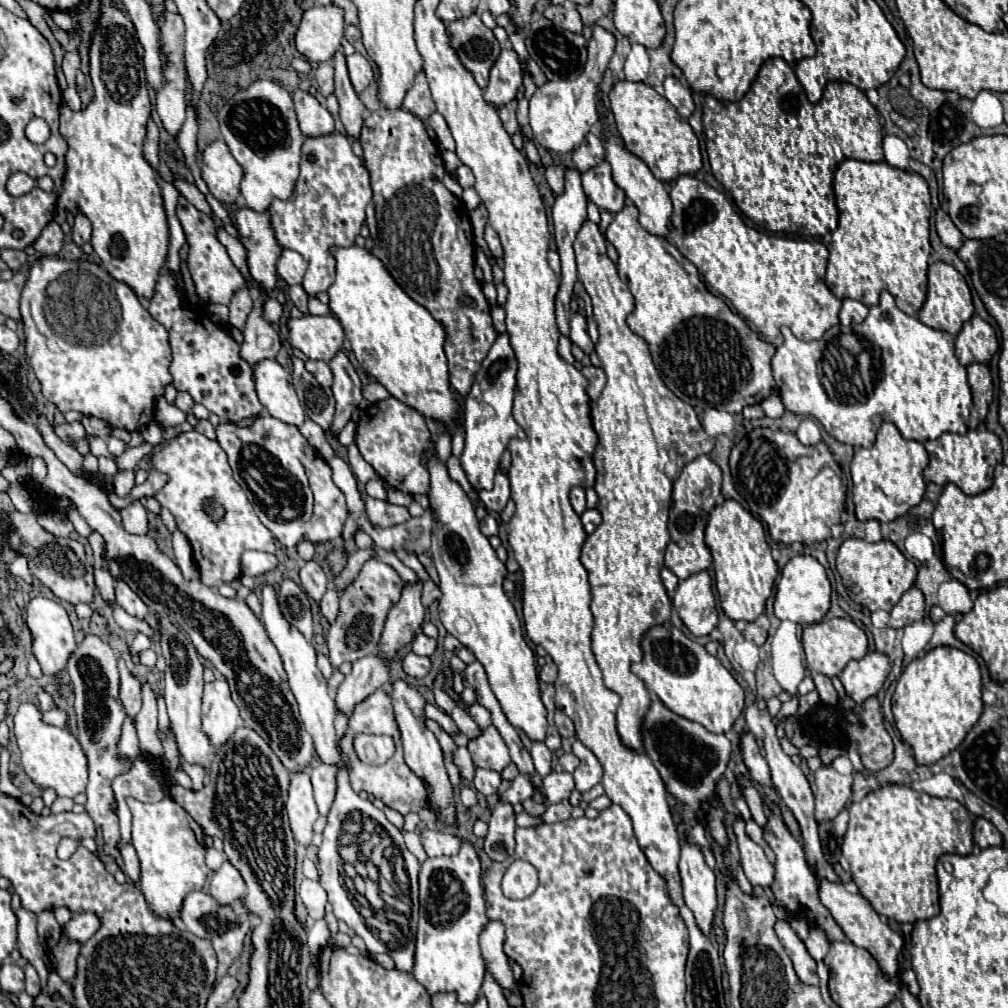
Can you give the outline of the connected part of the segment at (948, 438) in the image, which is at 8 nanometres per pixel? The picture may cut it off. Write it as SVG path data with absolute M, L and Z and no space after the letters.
M974 429L974 431L968 431L966 435L944 433L934 441L926 441L924 447L930 455L930 465L924 471L924 479L932 481L936 485L954 483L966 495L978 495L978 493L990 489L990 485L994 481L994 467L996 467L996 463L1002 461L1000 439L988 429L982 429L982 431Z

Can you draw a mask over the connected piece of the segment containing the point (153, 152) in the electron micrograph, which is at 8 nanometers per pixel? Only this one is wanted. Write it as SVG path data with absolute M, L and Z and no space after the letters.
M150 119L146 125L148 137L144 141L144 159L152 165L152 169L158 173L158 125Z

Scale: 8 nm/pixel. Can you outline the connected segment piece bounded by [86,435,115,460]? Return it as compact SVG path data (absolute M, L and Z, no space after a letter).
M86 435L86 438L90 446L91 454L93 454L96 457L106 456L113 460L115 459L114 457L112 457L112 455L110 455L110 452L107 449L105 438L90 435Z

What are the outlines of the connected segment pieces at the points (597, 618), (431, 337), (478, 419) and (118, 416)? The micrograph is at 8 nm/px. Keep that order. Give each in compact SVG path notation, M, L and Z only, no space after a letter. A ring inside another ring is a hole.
M586 221L582 225L576 241L576 263L578 275L592 297L594 319L598 325L598 343L596 353L602 361L602 369L606 373L606 387L592 409L592 423L598 435L598 445L594 451L594 467L596 467L596 483L594 491L598 495L596 509L602 515L600 527L588 535L582 547L582 565L588 571L590 585L592 585L592 615L594 615L594 629L592 629L592 651L604 675L604 685L622 697L618 707L618 733L624 745L642 751L642 737L638 733L638 725L650 707L650 693L640 677L630 673L630 665L642 661L642 649L638 649L638 641L642 633L650 629L650 625L662 625L670 617L670 599L660 579L660 567L664 567L664 551L670 541L668 535L668 509L672 501L672 485L678 473L686 463L700 455L708 455L714 449L714 437L706 435L702 429L698 415L690 405L680 401L660 379L648 343L630 331L626 325L628 313L634 309L634 297L628 287L620 281L616 263L606 255L606 241L598 231L598 225Z
M330 247L330 255L336 261L336 281L328 289L328 307L342 323L360 367L382 383L392 397L430 419L452 425L458 403L448 383L442 325L426 307L404 293L384 263L366 247Z
M506 333L496 339L486 359L482 361L482 369L476 375L476 383L472 385L470 395L464 403L464 427L466 427L466 443L460 455L460 465L466 473L470 485L478 489L492 489L492 481L500 463L500 455L504 453L508 441L512 437L522 437L522 429L512 415L512 401L516 389L516 357L510 349ZM486 407L494 409L494 415L486 415Z
M42 257L30 267L20 299L20 313L30 367L42 385L42 395L62 413L74 409L82 415L98 417L110 423L110 427L124 427L128 431L140 431L154 419L154 403L164 395L166 385L172 383L168 371L172 361L168 331L150 317L128 285L122 285L106 269L90 261Z

